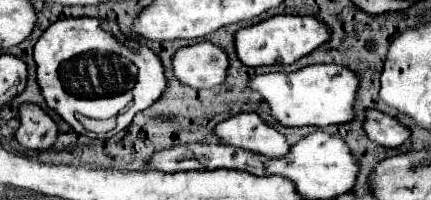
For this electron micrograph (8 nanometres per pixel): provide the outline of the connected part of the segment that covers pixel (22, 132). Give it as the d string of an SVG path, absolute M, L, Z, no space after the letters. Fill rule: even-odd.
M20 106L20 128L16 130L16 140L20 146L30 150L50 150L58 136L58 124L38 106Z

